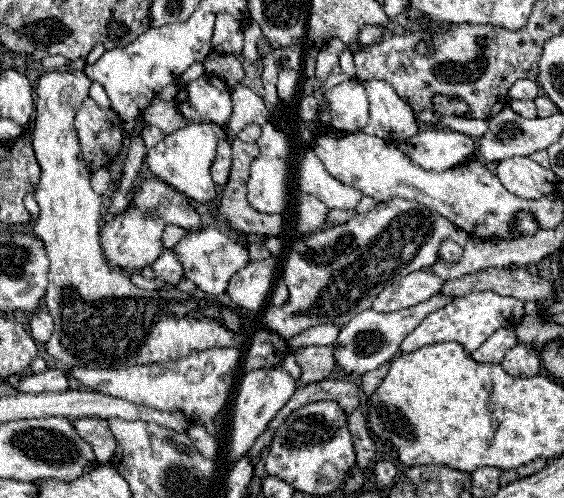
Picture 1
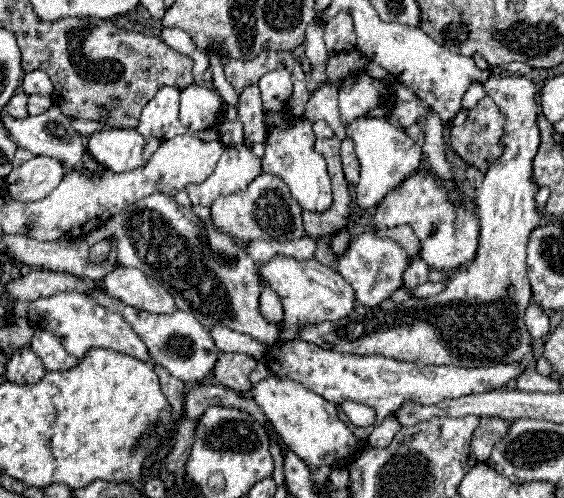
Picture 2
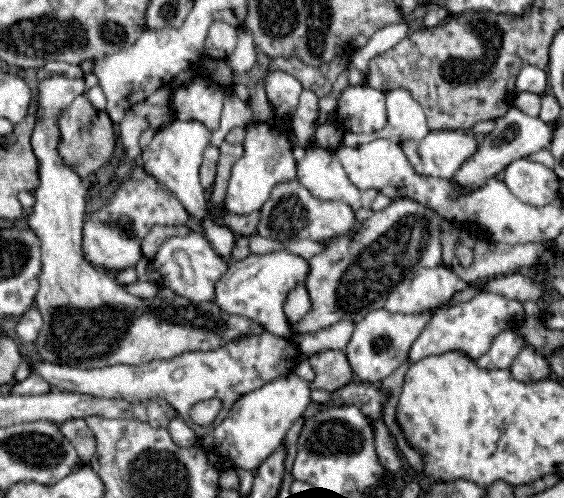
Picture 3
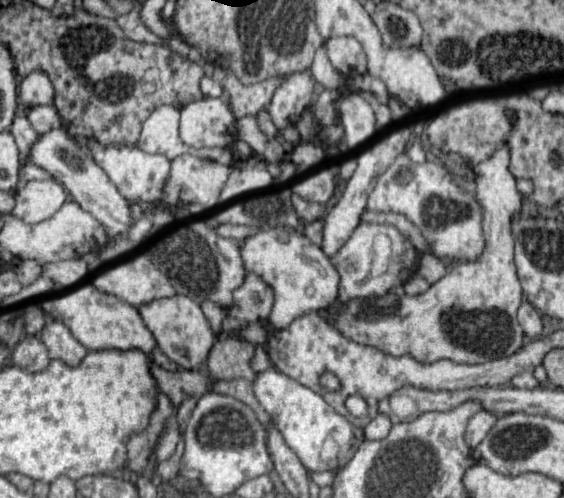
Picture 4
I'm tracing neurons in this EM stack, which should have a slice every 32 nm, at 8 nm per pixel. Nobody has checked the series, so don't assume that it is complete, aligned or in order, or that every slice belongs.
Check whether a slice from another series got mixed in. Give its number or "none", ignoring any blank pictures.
none

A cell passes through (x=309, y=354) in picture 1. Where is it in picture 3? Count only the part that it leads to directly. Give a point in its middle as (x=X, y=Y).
(x=333, y=371)

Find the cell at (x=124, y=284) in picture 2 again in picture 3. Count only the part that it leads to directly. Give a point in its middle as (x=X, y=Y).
(x=430, y=288)

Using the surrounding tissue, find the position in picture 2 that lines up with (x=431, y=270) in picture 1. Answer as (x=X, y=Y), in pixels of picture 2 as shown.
(x=121, y=268)

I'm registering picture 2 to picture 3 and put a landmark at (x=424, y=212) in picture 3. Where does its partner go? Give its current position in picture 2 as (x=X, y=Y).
(x=138, y=208)

